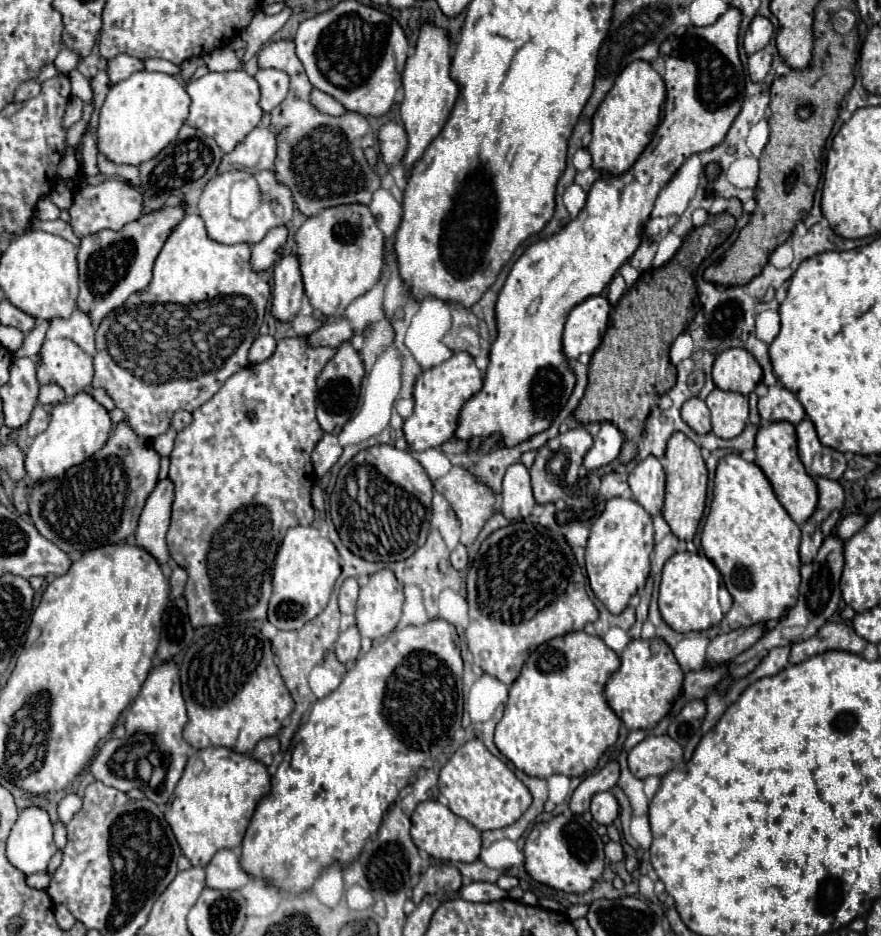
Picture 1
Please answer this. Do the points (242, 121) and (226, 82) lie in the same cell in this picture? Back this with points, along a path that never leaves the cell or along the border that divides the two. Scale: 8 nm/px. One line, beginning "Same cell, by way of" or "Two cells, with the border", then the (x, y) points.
Same cell, by way of (239, 100)

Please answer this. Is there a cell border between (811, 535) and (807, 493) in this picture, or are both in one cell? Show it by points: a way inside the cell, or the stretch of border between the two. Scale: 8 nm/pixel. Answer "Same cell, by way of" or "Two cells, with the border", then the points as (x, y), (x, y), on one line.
Two cells, with the border (801, 526), (804, 525), (804, 523), (814, 514), (814, 511), (816, 510), (818, 504), (818, 488), (815, 482), (815, 478)

